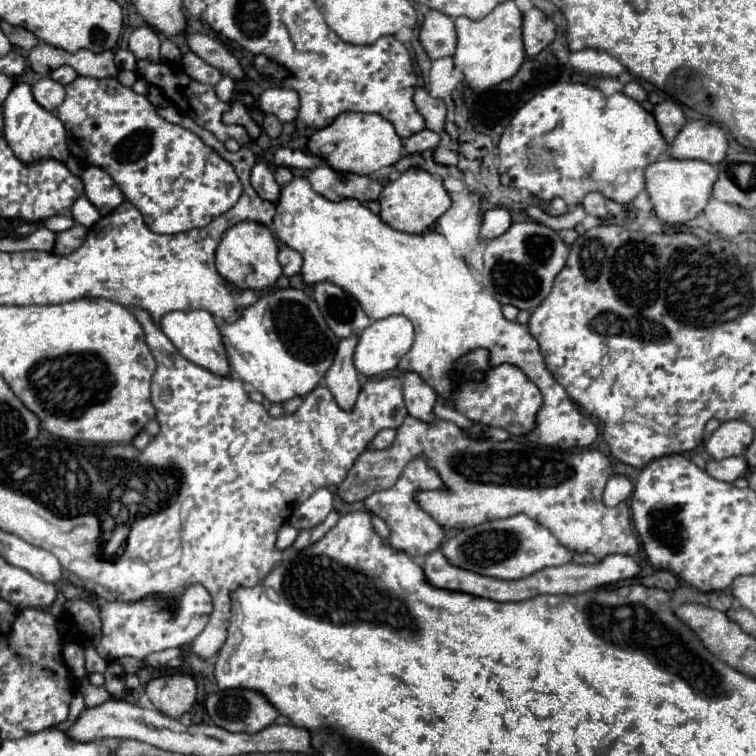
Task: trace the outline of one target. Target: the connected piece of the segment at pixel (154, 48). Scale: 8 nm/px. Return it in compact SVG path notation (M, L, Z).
M140 26L132 32L128 40L128 48L136 56L136 60L160 62L160 40L158 34L148 26Z

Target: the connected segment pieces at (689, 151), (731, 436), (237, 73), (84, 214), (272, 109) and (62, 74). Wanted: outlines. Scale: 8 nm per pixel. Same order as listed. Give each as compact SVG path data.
M706 120L686 122L670 144L670 156L680 160L704 160L708 164L722 162L728 150L728 140L722 128Z
M740 420L722 422L722 426L714 430L712 436L706 440L704 448L714 460L722 460L722 458L744 454L752 438L754 438L752 428L746 422Z
M188 34L186 42L194 54L198 54L210 66L216 66L224 76L230 76L232 80L244 80L240 62L230 54L230 50L222 42L206 34Z
M80 196L80 198L74 202L70 214L72 214L72 218L74 218L76 224L82 224L82 226L86 226L86 228L90 228L90 226L100 218L100 212L88 202L86 196Z
M268 88L258 98L262 114L274 114L280 122L292 122L298 114L298 94L290 88Z
M60 66L60 68L56 68L56 70L50 72L50 78L56 80L56 82L60 82L60 84L68 84L68 82L72 82L76 76L78 76L76 70L72 70L70 66Z

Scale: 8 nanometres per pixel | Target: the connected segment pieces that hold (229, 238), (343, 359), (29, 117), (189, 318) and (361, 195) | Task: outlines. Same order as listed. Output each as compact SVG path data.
M238 222L232 226L216 248L218 274L238 290L268 290L282 276L282 266L276 260L278 244L270 228L256 222Z
M342 338L338 344L336 358L330 366L330 370L324 376L326 388L332 392L336 404L342 410L352 410L356 404L356 398L360 394L360 380L358 380L358 370L352 364L352 354L356 348L358 338Z
M18 82L8 98L2 104L2 114L4 114L4 138L16 158L20 158L24 164L32 162L42 162L48 158L56 158L58 162L68 160L68 146L66 130L64 124L48 110L36 104L32 98L30 86L26 82Z
M192 310L192 312L170 312L162 318L160 322L160 330L174 342L174 346L180 350L180 354L210 370L212 374L216 376L222 376L222 378L228 378L230 376L230 362L228 362L228 354L226 354L226 348L222 344L222 334L218 330L218 324L214 322L212 314L208 314L206 310Z
M318 166L308 176L312 188L330 202L340 202L346 198L354 198L362 204L378 200L382 192L382 184L370 176L356 174L336 174L330 166Z

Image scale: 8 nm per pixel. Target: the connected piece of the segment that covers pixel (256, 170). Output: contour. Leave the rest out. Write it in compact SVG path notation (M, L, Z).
M258 162L254 168L252 168L252 176L250 176L250 182L252 182L252 188L258 192L260 198L276 204L280 200L280 186L278 182L274 180L274 174L270 172L270 168L262 162Z

